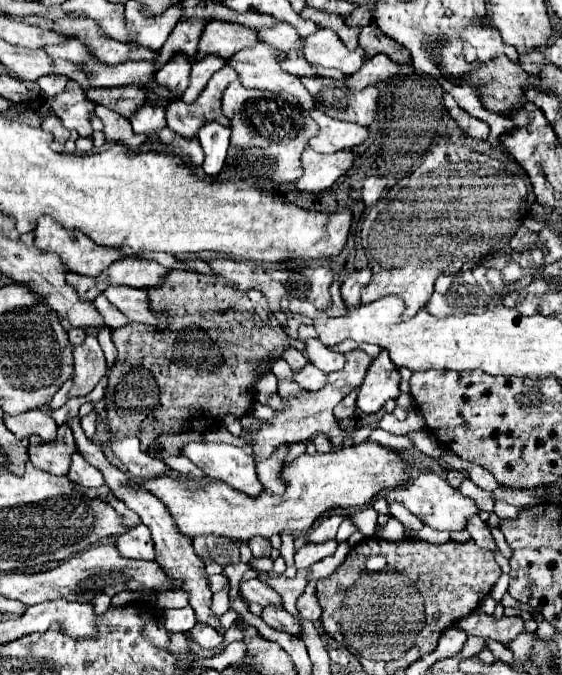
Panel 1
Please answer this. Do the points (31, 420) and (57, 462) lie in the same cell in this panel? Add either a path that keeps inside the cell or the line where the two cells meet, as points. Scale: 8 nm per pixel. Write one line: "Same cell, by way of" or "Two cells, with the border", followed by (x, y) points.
Two cells, with the border (26, 439), (30, 438), (34, 434), (40, 436), (44, 441), (47, 442), (55, 441), (58, 439), (57, 432), (59, 427)

